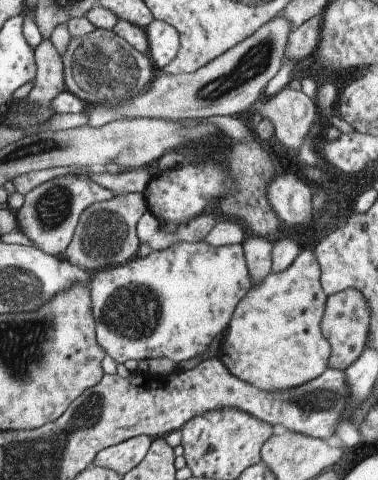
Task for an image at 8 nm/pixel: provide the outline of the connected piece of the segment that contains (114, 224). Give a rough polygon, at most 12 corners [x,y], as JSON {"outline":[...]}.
{"outline":[[143,193],[83,211],[64,258],[89,273],[140,248]]}

